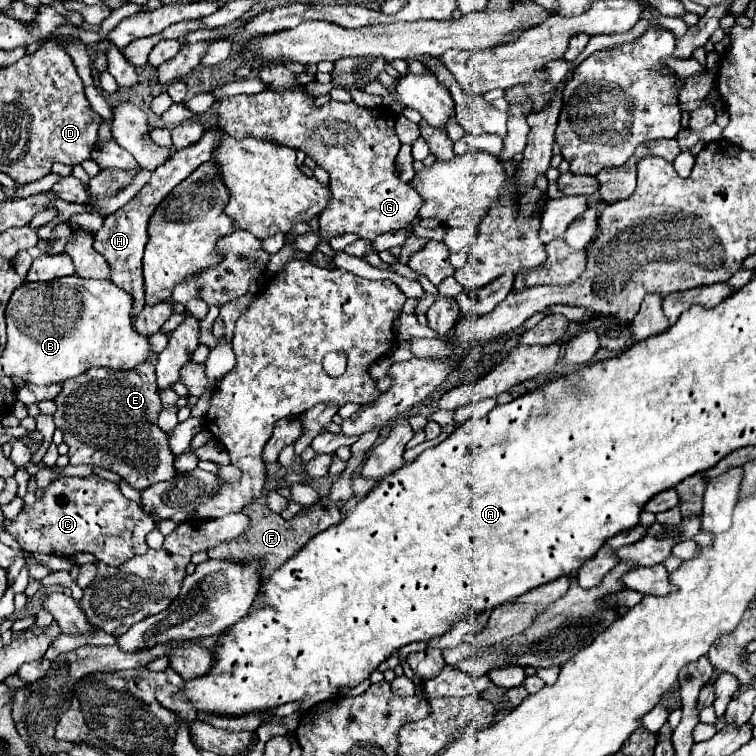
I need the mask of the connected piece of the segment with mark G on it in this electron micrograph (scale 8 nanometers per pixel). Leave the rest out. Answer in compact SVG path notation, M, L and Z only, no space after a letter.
M291 86L287 90L263 90L259 94L237 94L227 96L217 102L217 126L231 134L233 138L265 138L275 140L281 146L303 150L307 156L315 160L315 164L329 172L331 176L331 198L327 208L319 216L321 238L331 240L335 236L353 232L353 230L403 230L407 228L419 212L423 204L419 194L413 190L409 182L403 182L395 174L395 158L401 148L401 142L395 134L395 114L391 108L377 106L377 108L359 108L357 104L349 102L335 102L329 100L323 106L313 106L313 96L305 92L305 86Z

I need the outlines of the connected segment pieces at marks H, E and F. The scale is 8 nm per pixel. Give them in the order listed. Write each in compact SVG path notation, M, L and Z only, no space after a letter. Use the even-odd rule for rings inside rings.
M211 128L205 130L203 138L195 144L189 146L187 150L177 150L167 164L159 166L153 170L149 182L137 192L137 196L133 200L129 200L121 210L117 210L115 214L105 218L105 224L99 232L95 232L95 242L93 248L107 260L109 268L111 268L111 276L109 280L113 284L117 284L119 288L123 288L125 292L129 292L133 296L133 310L131 310L131 318L135 318L139 314L139 310L143 310L145 306L145 294L143 294L143 250L147 244L147 222L155 210L155 206L179 184L183 182L193 170L197 170L201 164L209 162L217 142L219 142L219 128Z
M145 360L133 370L95 368L71 382L63 382L63 392L55 398L55 426L63 432L63 442L69 446L71 464L95 464L119 474L135 490L145 490L151 484L173 480L173 452L167 434L157 426L161 398L157 394L155 364Z
M351 468L341 474L341 478L337 482L333 482L333 490L331 490L331 496L323 498L319 504L311 506L309 510L297 514L295 518L291 520L283 520L279 514L271 512L263 502L251 502L247 504L241 512L245 516L249 516L251 524L249 528L245 530L245 534L241 534L239 538L235 540L229 540L229 542L223 542L223 544L217 544L213 546L211 550L207 550L207 556L209 558L221 558L221 560L251 560L251 558L257 558L261 560L263 564L263 570L261 570L261 578L267 578L275 568L279 568L279 564L283 564L285 560L289 560L299 548L303 548L307 544L309 538L313 538L315 534L327 530L329 526L337 524L341 520L341 514L335 506L335 502L339 500L349 500L353 496L353 490L351 490Z

